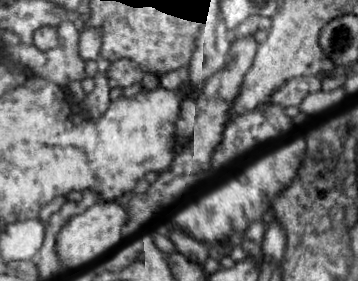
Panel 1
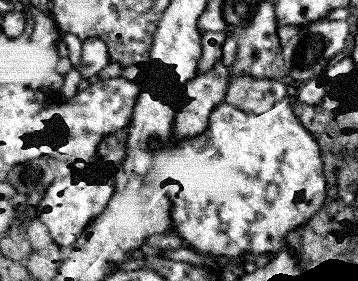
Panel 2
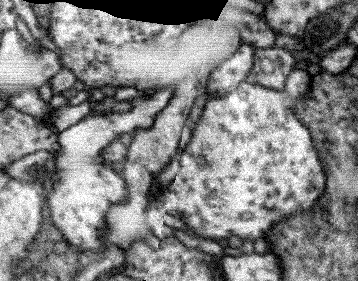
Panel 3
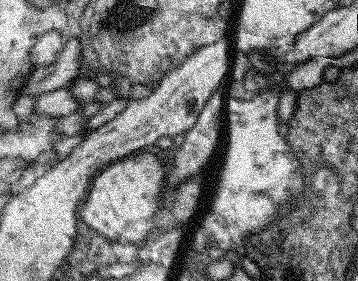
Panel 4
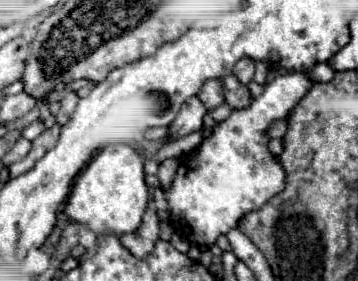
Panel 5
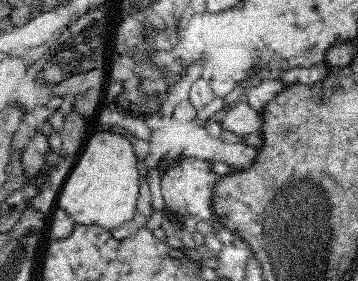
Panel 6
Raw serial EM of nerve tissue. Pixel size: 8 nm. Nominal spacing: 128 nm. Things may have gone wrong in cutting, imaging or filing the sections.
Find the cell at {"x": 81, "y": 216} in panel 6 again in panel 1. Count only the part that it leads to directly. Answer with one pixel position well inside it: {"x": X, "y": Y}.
{"x": 89, "y": 241}

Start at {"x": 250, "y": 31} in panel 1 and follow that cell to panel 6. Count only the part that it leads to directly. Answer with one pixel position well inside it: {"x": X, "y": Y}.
{"x": 202, "y": 94}

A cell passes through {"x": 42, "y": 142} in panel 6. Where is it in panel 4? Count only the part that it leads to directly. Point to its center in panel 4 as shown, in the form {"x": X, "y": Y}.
{"x": 69, "y": 126}

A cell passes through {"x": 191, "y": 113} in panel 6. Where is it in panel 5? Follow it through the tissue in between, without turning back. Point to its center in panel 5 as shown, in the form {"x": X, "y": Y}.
{"x": 190, "y": 118}

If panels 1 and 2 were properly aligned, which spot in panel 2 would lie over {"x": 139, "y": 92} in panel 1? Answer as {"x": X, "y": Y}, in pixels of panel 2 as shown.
{"x": 114, "y": 70}

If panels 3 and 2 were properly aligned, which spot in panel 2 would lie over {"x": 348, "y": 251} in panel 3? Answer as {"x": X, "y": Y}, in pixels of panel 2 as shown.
{"x": 353, "y": 249}

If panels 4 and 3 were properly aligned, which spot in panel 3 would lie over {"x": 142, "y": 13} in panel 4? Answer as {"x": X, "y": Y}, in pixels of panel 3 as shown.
{"x": 112, "y": 44}

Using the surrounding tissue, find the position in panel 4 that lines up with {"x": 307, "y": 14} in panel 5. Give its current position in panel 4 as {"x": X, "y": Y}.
{"x": 284, "y": 4}

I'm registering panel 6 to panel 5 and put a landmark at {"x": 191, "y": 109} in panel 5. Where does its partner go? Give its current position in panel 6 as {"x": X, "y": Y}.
{"x": 180, "y": 104}

